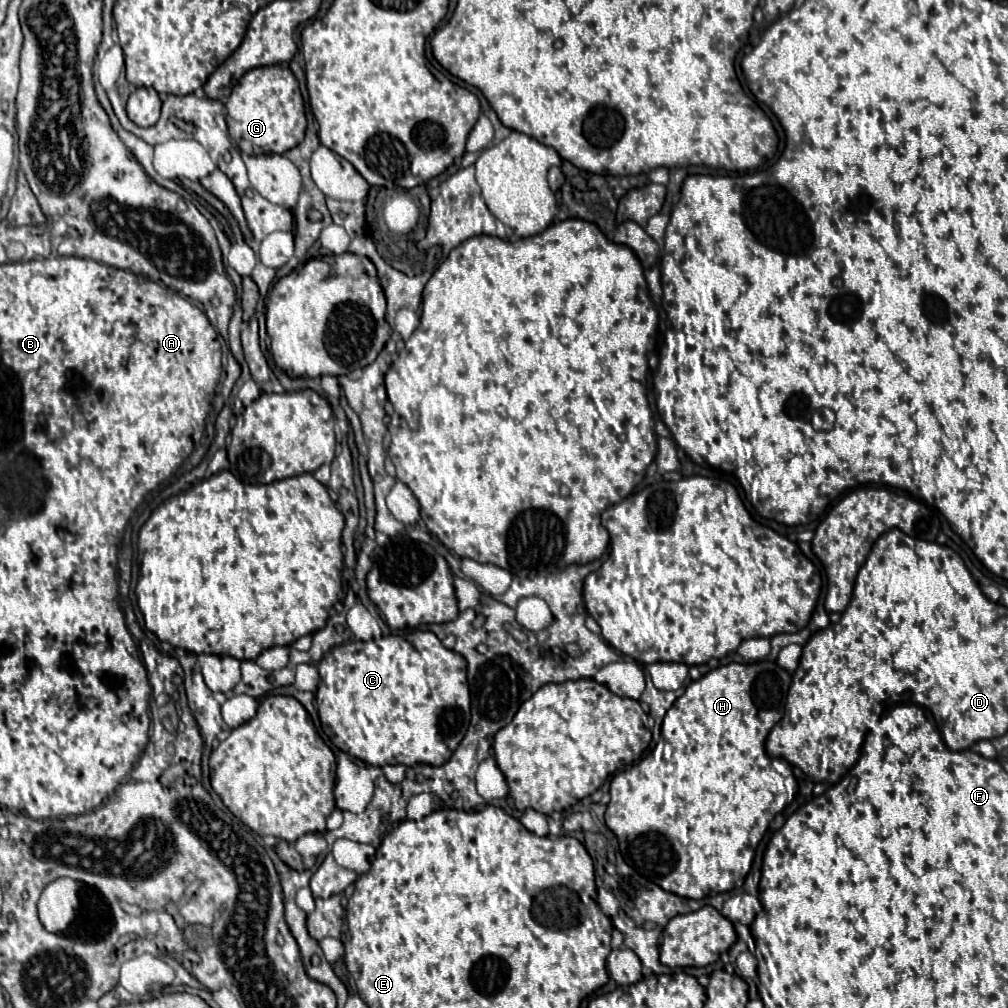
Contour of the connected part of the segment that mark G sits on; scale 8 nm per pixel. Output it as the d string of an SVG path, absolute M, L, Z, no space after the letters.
M282 64L248 70L226 102L226 122L232 142L246 154L282 154L304 140L306 116L298 80Z

